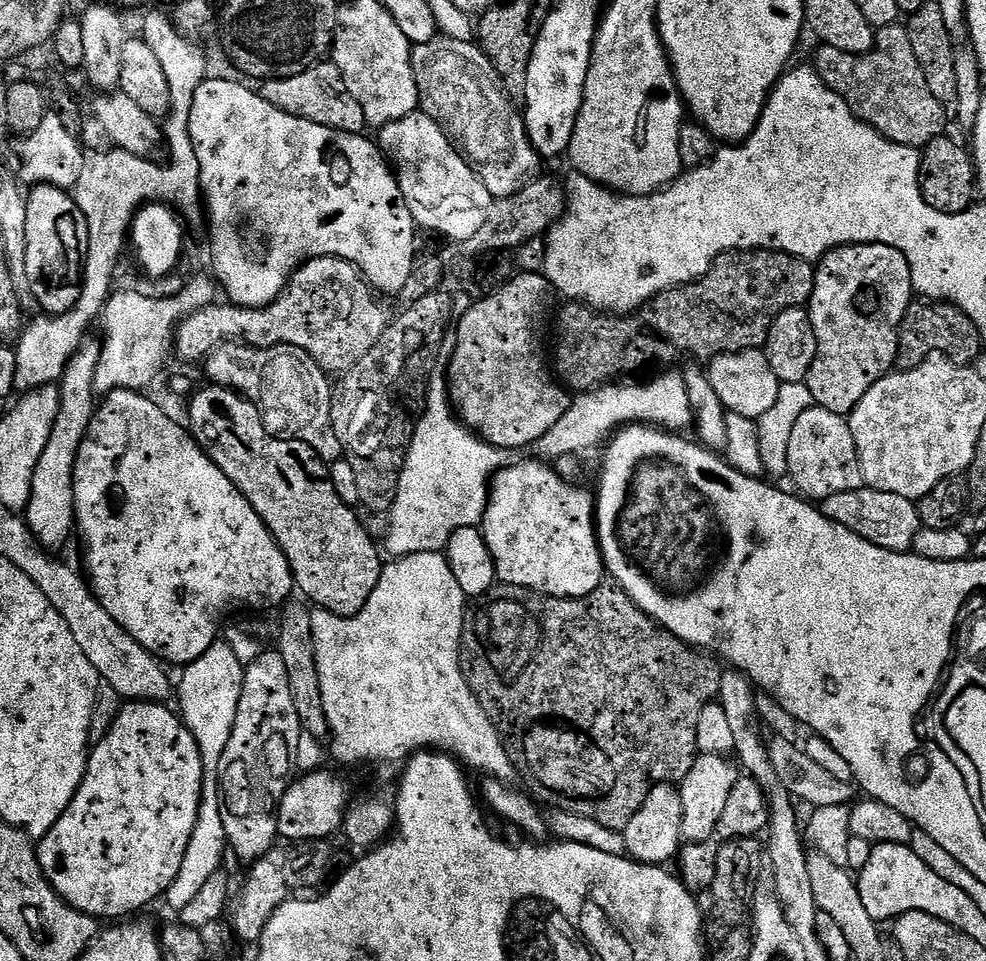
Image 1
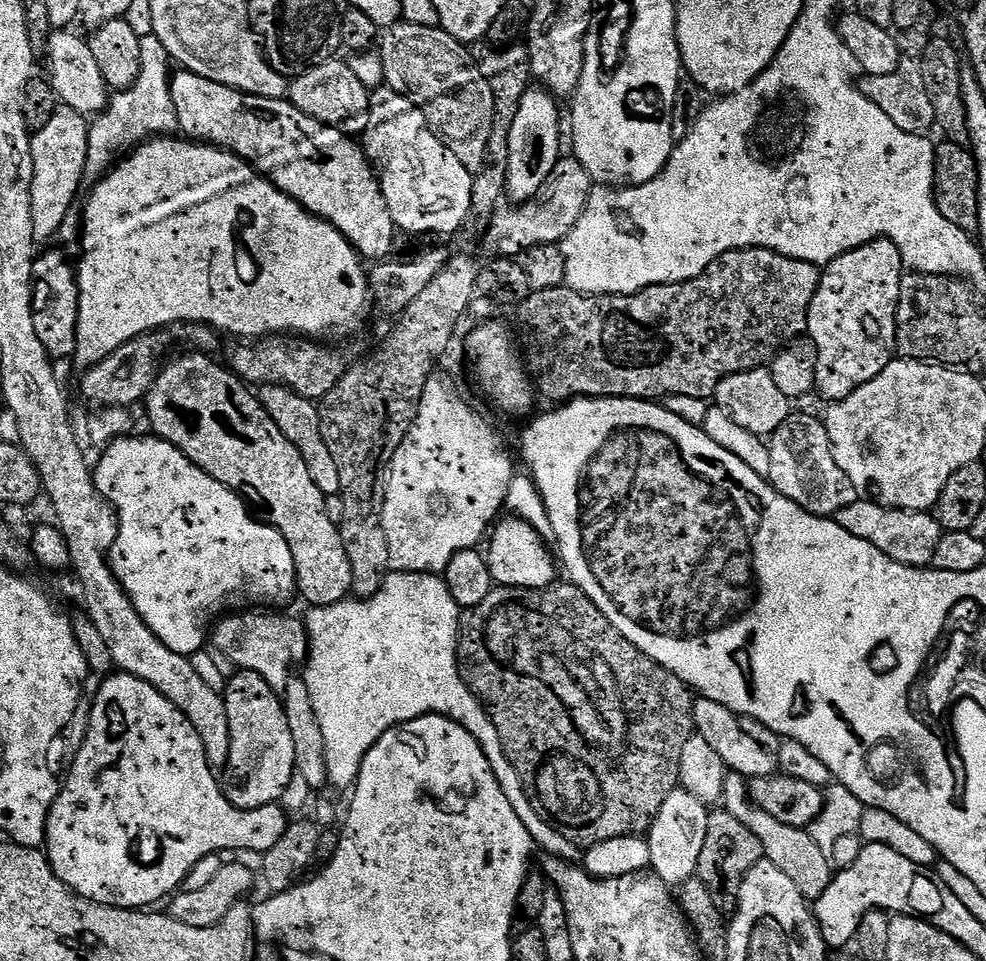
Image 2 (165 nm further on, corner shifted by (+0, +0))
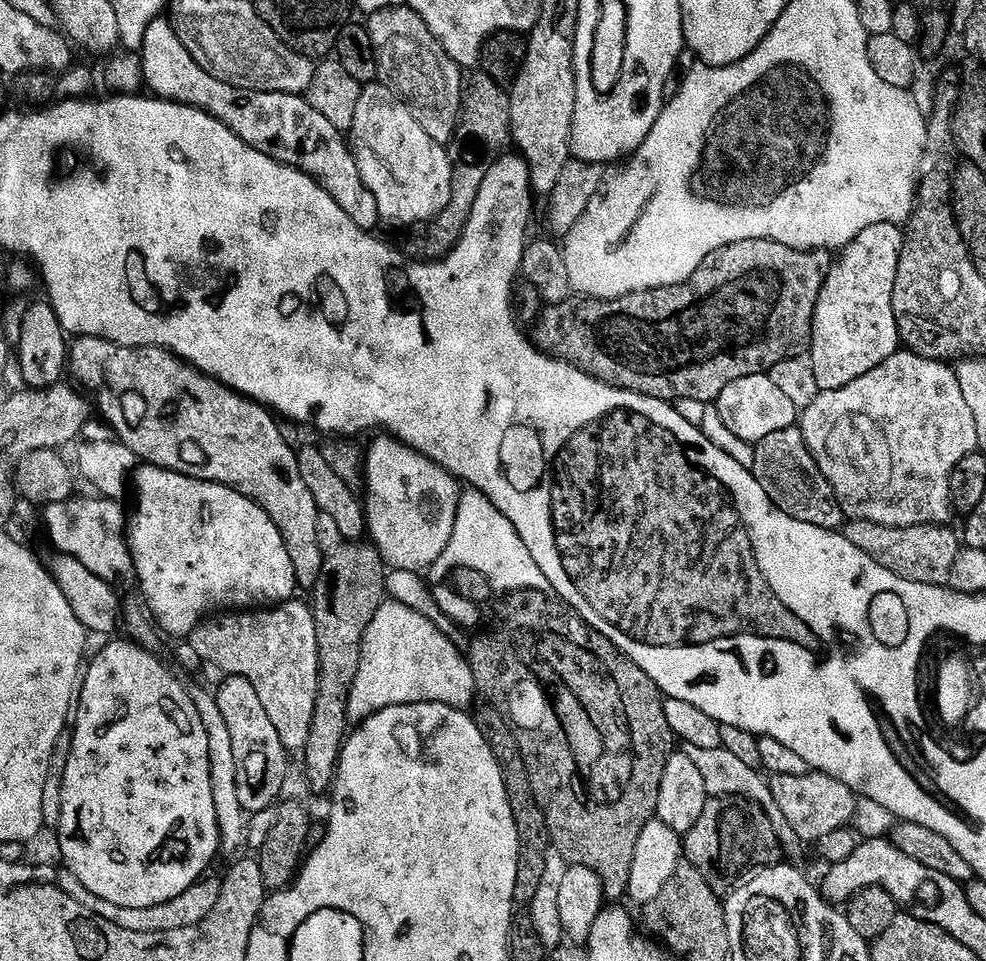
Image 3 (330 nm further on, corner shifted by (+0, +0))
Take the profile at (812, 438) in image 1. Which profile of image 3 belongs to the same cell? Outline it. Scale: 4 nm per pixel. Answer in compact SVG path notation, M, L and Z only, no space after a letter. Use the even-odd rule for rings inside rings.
M799 427L778 430L762 438L755 449L752 472L777 508L798 522L810 522L810 526L819 528L836 530L845 523L844 510L830 482L812 457L812 451L806 446L806 438L800 433Z

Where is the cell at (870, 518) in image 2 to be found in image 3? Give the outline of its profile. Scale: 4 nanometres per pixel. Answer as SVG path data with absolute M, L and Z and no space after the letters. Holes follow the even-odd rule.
M848 520L843 525L842 534L846 542L858 546L862 554L874 558L874 562L886 566L886 570L910 582L947 585L950 578L950 565L954 563L954 558L958 558L962 547L961 537L957 533L955 536L950 529L951 527L942 524L895 528L882 526L878 522Z

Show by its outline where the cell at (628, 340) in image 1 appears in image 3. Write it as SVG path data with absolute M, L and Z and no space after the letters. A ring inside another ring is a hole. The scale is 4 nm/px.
M743 240L734 242L730 246L722 246L714 250L686 278L686 282L674 286L662 286L661 288L647 288L641 292L631 292L625 296L619 296L616 300L593 300L591 298L569 298L561 304L549 304L541 311L540 316L530 332L531 343L535 344L545 356L551 356L553 360L561 360L572 364L578 370L582 370L595 380L601 380L609 384L611 388L621 388L624 392L637 392L643 396L649 396L655 400L667 400L675 402L682 398L694 398L694 402L702 402L711 405L730 386L730 382L738 382L738 378L750 378L754 374L768 374L778 362L786 362L786 358L803 356L809 351L812 342L812 323L818 306L818 298L822 294L824 279L828 276L828 270L834 263L834 256L828 250L813 250L803 252L800 248L782 246L782 242L773 240Z

